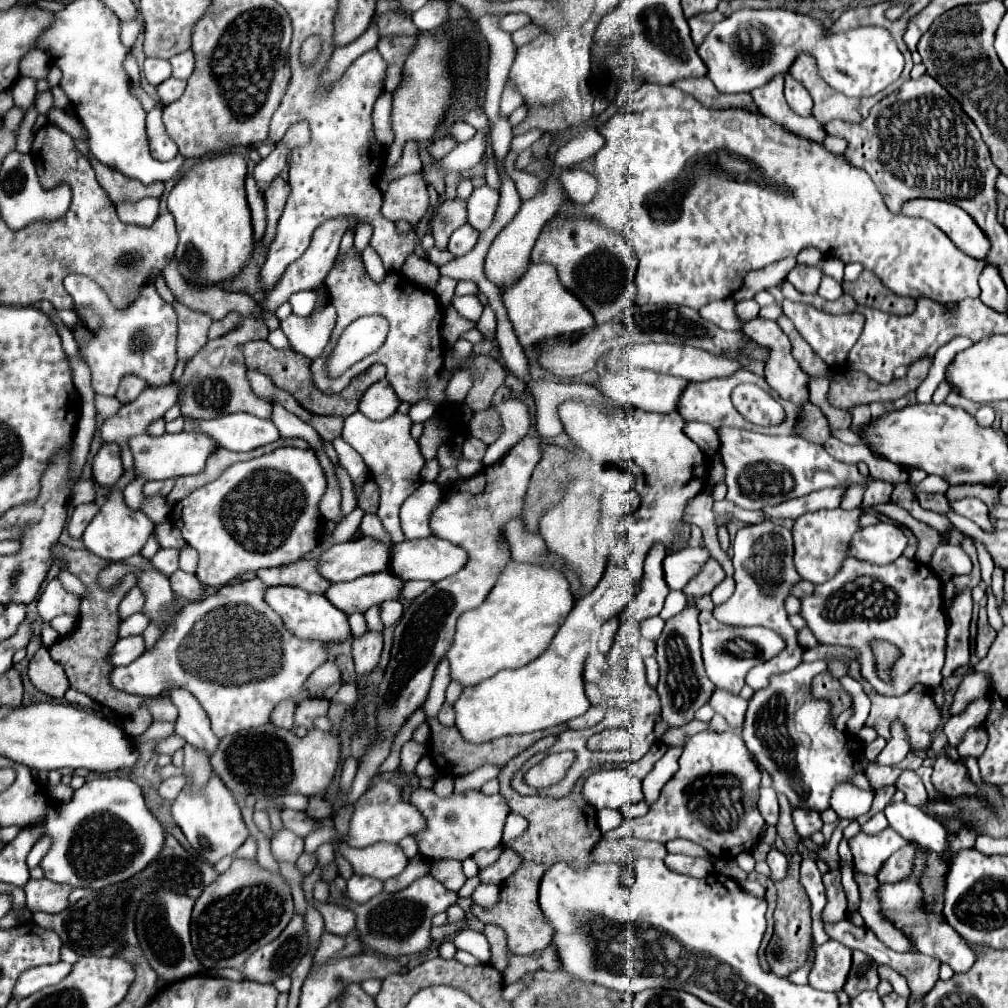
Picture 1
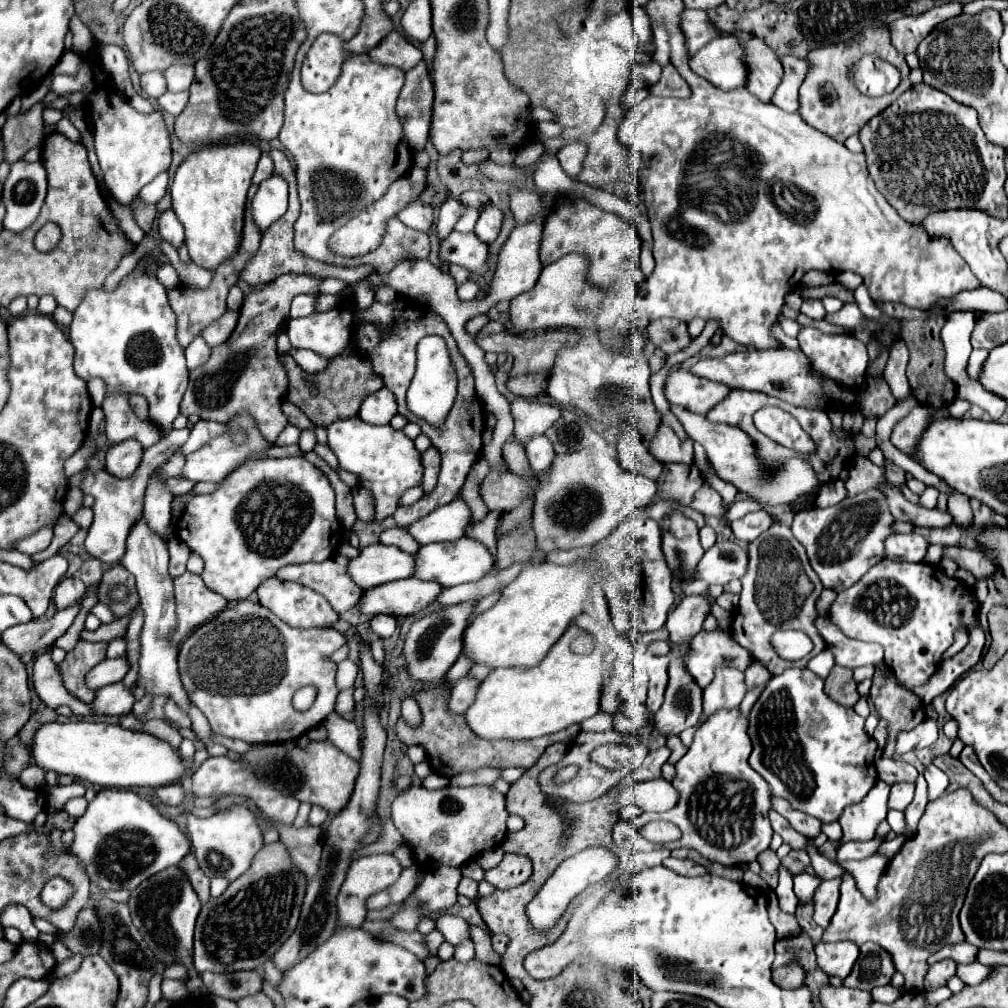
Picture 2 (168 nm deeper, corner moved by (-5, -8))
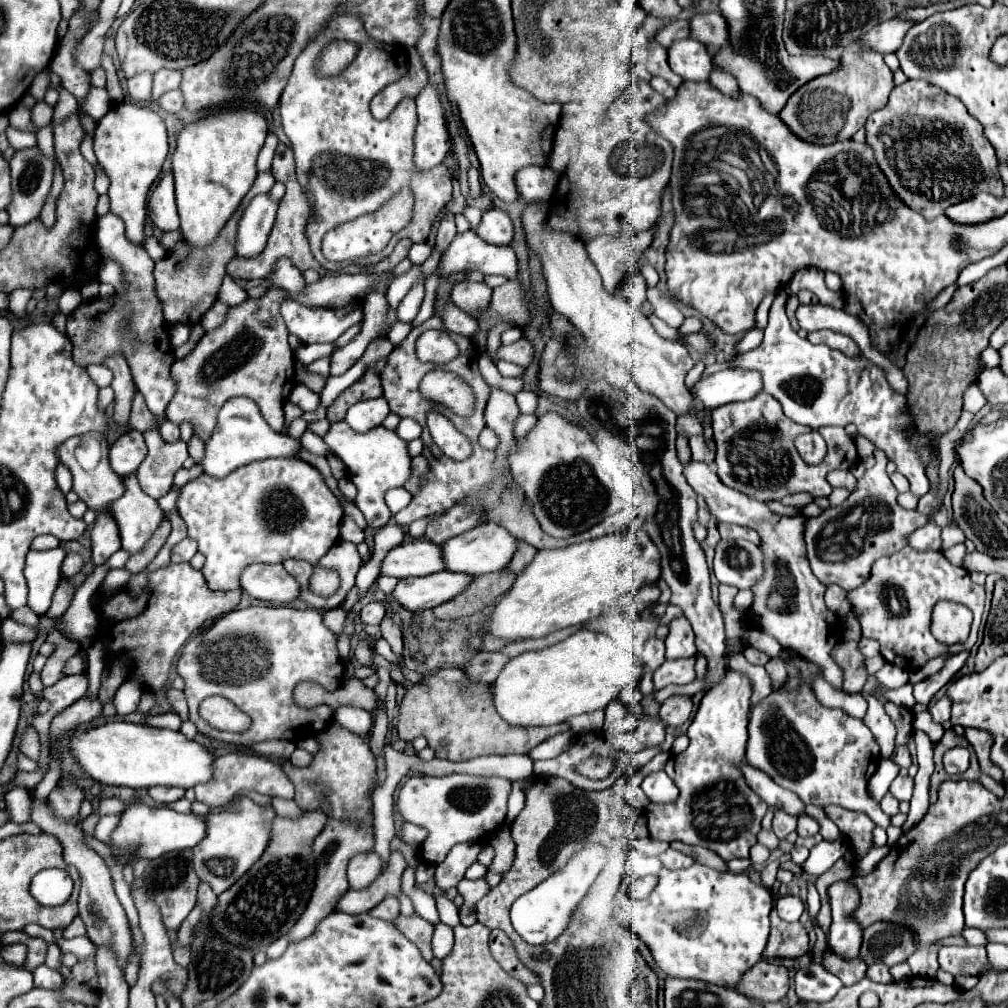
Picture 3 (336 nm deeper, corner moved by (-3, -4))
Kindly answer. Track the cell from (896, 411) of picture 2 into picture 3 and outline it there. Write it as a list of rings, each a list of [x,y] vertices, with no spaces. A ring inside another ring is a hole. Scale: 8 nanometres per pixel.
[[[880,449],[875,451],[874,457],[876,465],[868,469],[862,479],[858,479],[856,489],[842,505],[828,507],[818,517],[806,519],[804,541],[808,561],[814,575],[824,585],[836,583],[846,591],[862,585],[870,577],[870,567],[876,559],[906,547],[906,537],[914,529],[928,523],[928,517],[920,515],[918,511],[906,511],[898,505],[898,491],[894,485],[890,485],[890,477],[886,473],[888,459]]]

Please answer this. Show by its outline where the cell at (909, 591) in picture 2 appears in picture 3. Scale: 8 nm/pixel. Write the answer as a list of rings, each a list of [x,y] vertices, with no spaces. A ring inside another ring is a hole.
[[[910,547],[890,555],[882,557],[872,565],[870,579],[858,587],[848,591],[848,601],[852,609],[856,611],[858,623],[862,627],[862,637],[872,637],[880,641],[880,653],[882,657],[898,665],[906,671],[920,669],[928,659],[940,655],[940,653],[958,653],[958,651],[970,651],[976,643],[980,617],[984,609],[984,587],[972,583],[970,573],[962,567],[952,565],[940,551],[914,551]],[[938,601],[954,601],[966,605],[974,613],[974,623],[970,637],[964,643],[946,645],[940,643],[930,633],[930,617],[934,611],[934,605]]]

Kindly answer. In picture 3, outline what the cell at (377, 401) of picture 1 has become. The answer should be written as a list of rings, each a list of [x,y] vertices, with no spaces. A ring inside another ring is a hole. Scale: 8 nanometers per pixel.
[[[384,397],[366,399],[366,401],[358,401],[354,407],[348,409],[346,423],[356,431],[368,431],[372,427],[378,427],[388,413],[390,409]]]

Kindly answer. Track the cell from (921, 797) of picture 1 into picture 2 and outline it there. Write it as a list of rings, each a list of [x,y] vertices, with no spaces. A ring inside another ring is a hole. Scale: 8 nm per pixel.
[[[878,759],[876,761],[876,769],[878,769],[878,777],[882,781],[886,781],[888,785],[894,785],[896,781],[916,781],[918,771],[914,769],[914,765],[904,763],[900,759]]]

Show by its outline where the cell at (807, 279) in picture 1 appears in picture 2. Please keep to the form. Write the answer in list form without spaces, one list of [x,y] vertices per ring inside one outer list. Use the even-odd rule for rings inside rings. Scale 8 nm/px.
[[[816,299],[804,301],[802,307],[800,307],[800,311],[802,311],[802,315],[810,317],[812,321],[822,321],[826,317],[826,309],[822,307],[822,301],[816,301]]]

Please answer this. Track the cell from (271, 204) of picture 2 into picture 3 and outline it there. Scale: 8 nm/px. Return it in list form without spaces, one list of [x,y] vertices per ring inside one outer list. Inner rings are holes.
[[[268,193],[254,197],[254,201],[250,201],[238,225],[236,255],[254,257],[264,249],[270,229],[276,221],[276,211],[278,201],[274,201]]]

